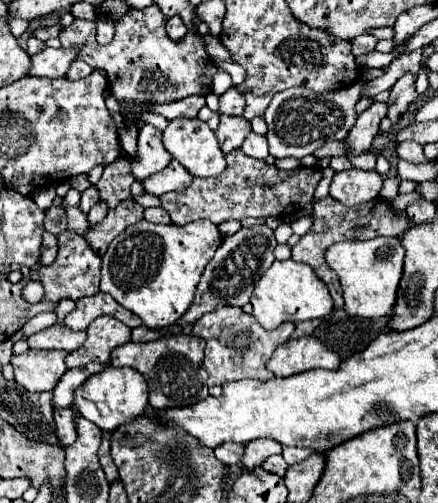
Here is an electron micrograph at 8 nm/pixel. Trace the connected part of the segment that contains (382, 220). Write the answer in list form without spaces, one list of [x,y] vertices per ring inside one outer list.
[[[326,196],[314,204],[312,228],[292,248],[292,260],[308,264],[316,272],[316,276],[328,286],[330,296],[334,300],[334,308],[342,308],[342,290],[338,284],[338,276],[334,270],[330,270],[330,266],[326,266],[326,260],[324,260],[326,248],[336,242],[342,242],[342,240],[372,240],[376,236],[400,236],[400,234],[404,234],[406,228],[408,228],[408,216],[406,214],[390,216],[388,202],[382,198],[378,198],[370,204],[360,204],[358,208],[346,208],[346,206],[338,204],[338,200],[334,200],[332,196]]]

